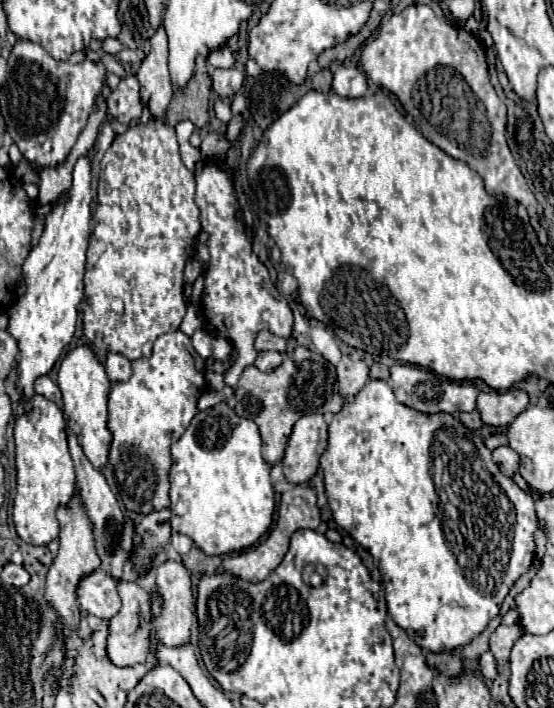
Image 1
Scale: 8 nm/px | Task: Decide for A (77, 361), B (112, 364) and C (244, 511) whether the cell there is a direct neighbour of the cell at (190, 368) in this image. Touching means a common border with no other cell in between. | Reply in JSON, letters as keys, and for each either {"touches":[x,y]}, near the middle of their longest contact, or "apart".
{"A":{"touches":[108,423]},"B":{"touches":[129,374]},"C":{"touches":[171,458]}}

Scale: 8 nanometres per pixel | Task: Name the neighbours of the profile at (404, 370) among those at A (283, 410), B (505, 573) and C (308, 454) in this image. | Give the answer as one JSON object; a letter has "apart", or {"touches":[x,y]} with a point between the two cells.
{"A":"apart","B":{"touches":[413,407]},"C":"apart"}

